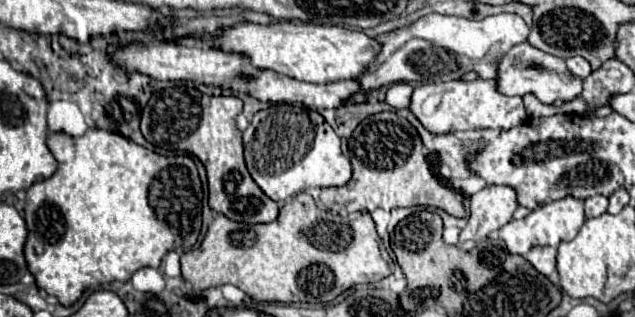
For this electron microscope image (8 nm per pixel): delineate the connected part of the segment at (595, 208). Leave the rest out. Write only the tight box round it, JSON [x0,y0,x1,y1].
[584,196,608,218]

